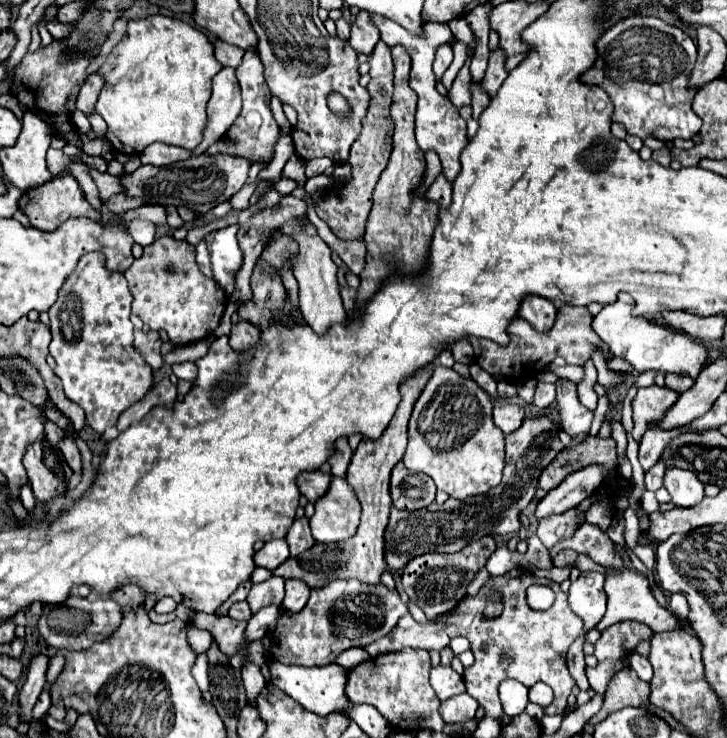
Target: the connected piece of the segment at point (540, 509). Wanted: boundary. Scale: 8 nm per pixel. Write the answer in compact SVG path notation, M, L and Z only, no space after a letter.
M601 466L583 468L583 472L573 472L567 476L559 488L547 492L547 496L537 504L537 518L545 518L551 514L561 514L569 508L579 506L587 496L591 496L605 480Z

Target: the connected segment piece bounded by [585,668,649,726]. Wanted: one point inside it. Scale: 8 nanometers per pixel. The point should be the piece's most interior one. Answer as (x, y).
(625, 689)

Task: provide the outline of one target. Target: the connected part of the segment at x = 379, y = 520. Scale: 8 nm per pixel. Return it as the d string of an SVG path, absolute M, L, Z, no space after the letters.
M433 364L423 366L419 372L415 372L415 376L407 378L399 388L401 392L401 404L391 420L391 426L385 428L385 432L381 434L379 440L367 440L363 438L361 444L357 446L357 450L353 452L349 470L347 470L347 482L359 482L359 502L363 506L361 512L361 524L355 532L355 536L351 536L351 540L343 540L339 546L335 548L327 548L319 542L315 542L309 552L299 554L297 558L289 558L285 560L279 568L273 570L275 576L281 578L299 578L303 582L309 584L309 588L323 588L323 584L329 584L335 578L357 578L363 584L381 584L381 574L387 570L387 562L383 560L383 552L385 552L385 528L387 528L387 520L389 520L389 510L391 510L391 494L389 494L389 478L391 478L391 470L393 466L403 458L405 446L407 446L407 424L411 418L411 410L415 400L419 398L421 390L425 388L427 380L431 378L431 370Z

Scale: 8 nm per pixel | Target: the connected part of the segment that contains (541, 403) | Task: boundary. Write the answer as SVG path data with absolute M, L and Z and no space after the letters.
M539 382L537 390L535 390L535 400L537 400L539 408L547 408L555 400L555 384Z

